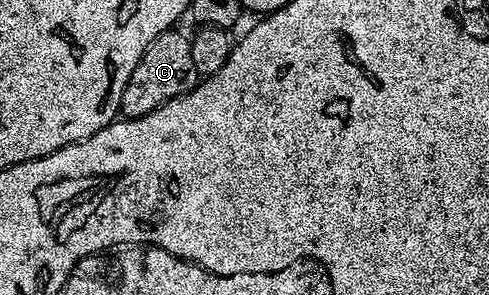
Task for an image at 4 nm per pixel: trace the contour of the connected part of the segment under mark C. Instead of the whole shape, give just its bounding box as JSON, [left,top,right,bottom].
[120,28,199,117]

